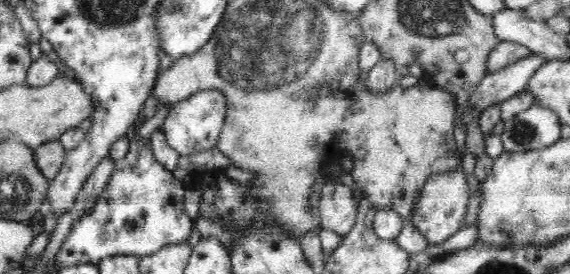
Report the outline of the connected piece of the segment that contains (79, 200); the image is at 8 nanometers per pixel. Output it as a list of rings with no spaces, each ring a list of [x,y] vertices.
[[[107,156],[93,169],[93,172],[88,176],[88,180],[81,187],[80,192],[77,193],[77,198],[75,198],[69,212],[72,218],[81,218],[83,213],[92,211],[98,196],[102,194],[105,186],[113,176],[115,163],[111,157]]]

